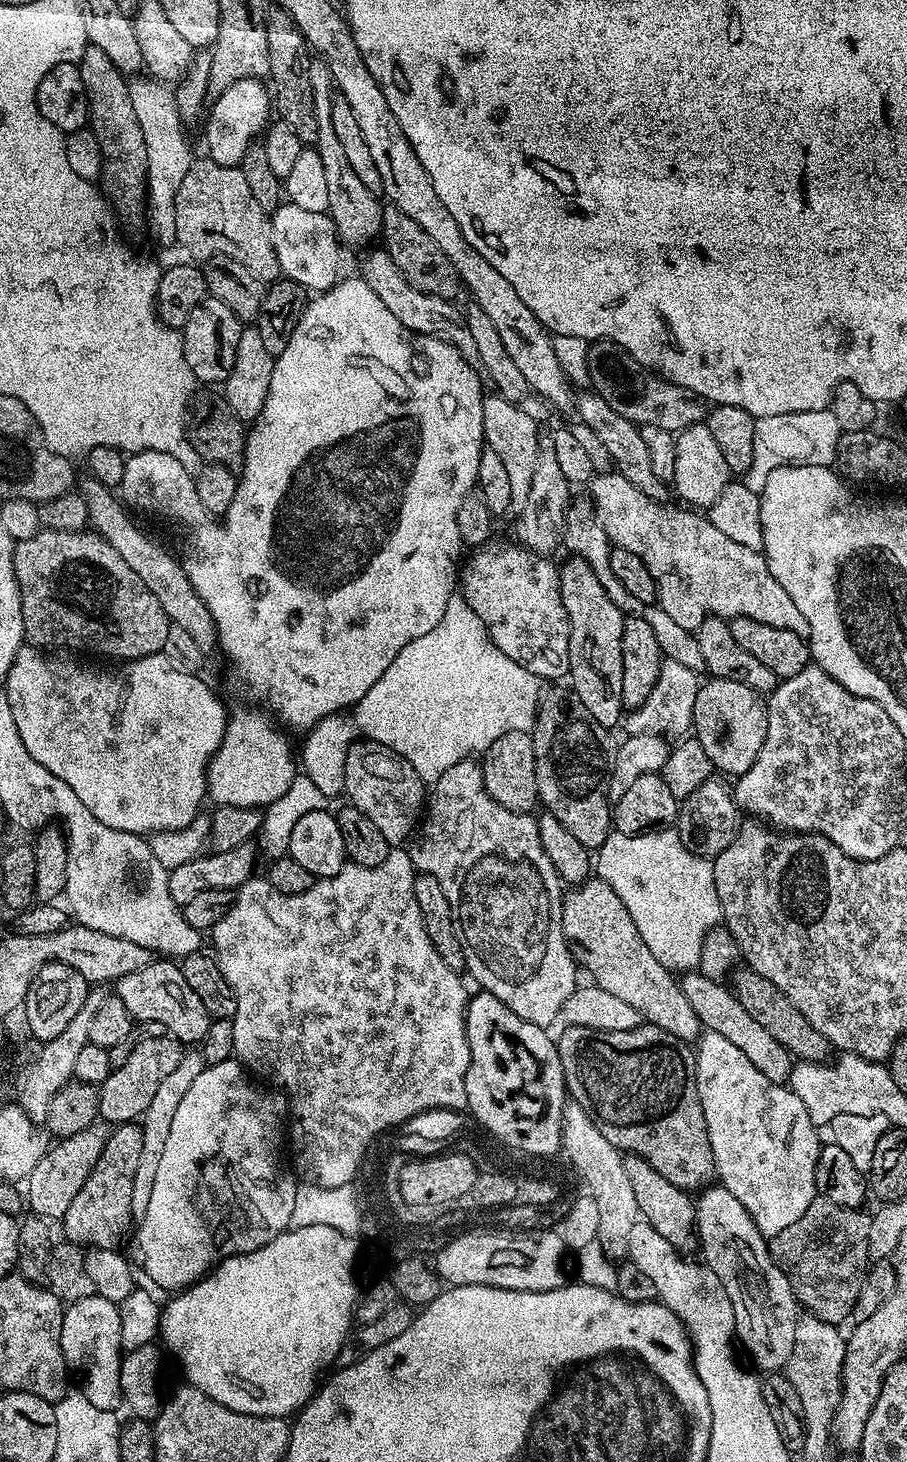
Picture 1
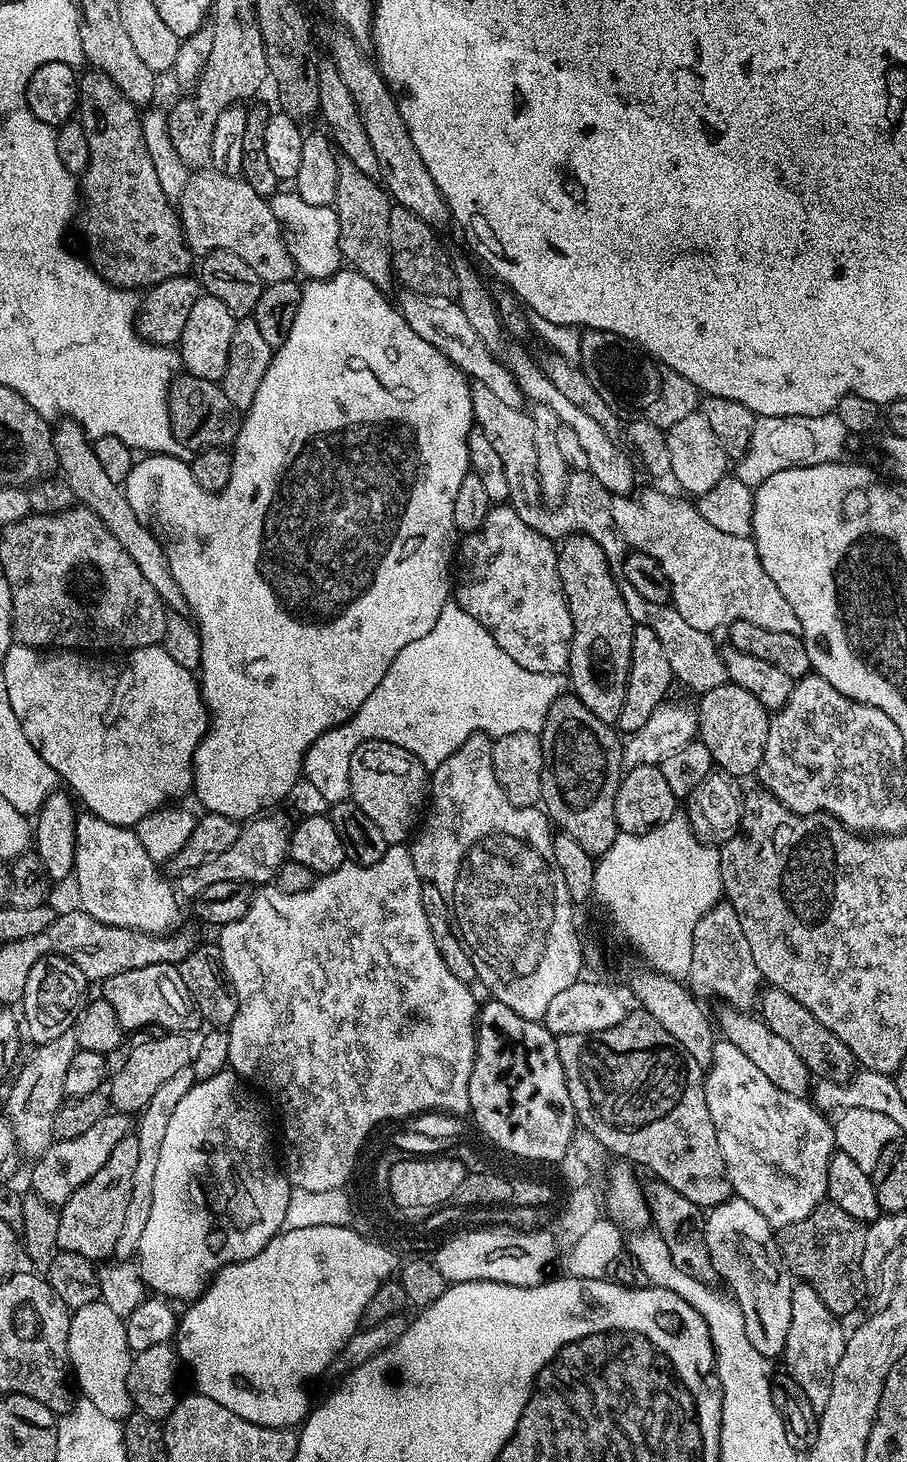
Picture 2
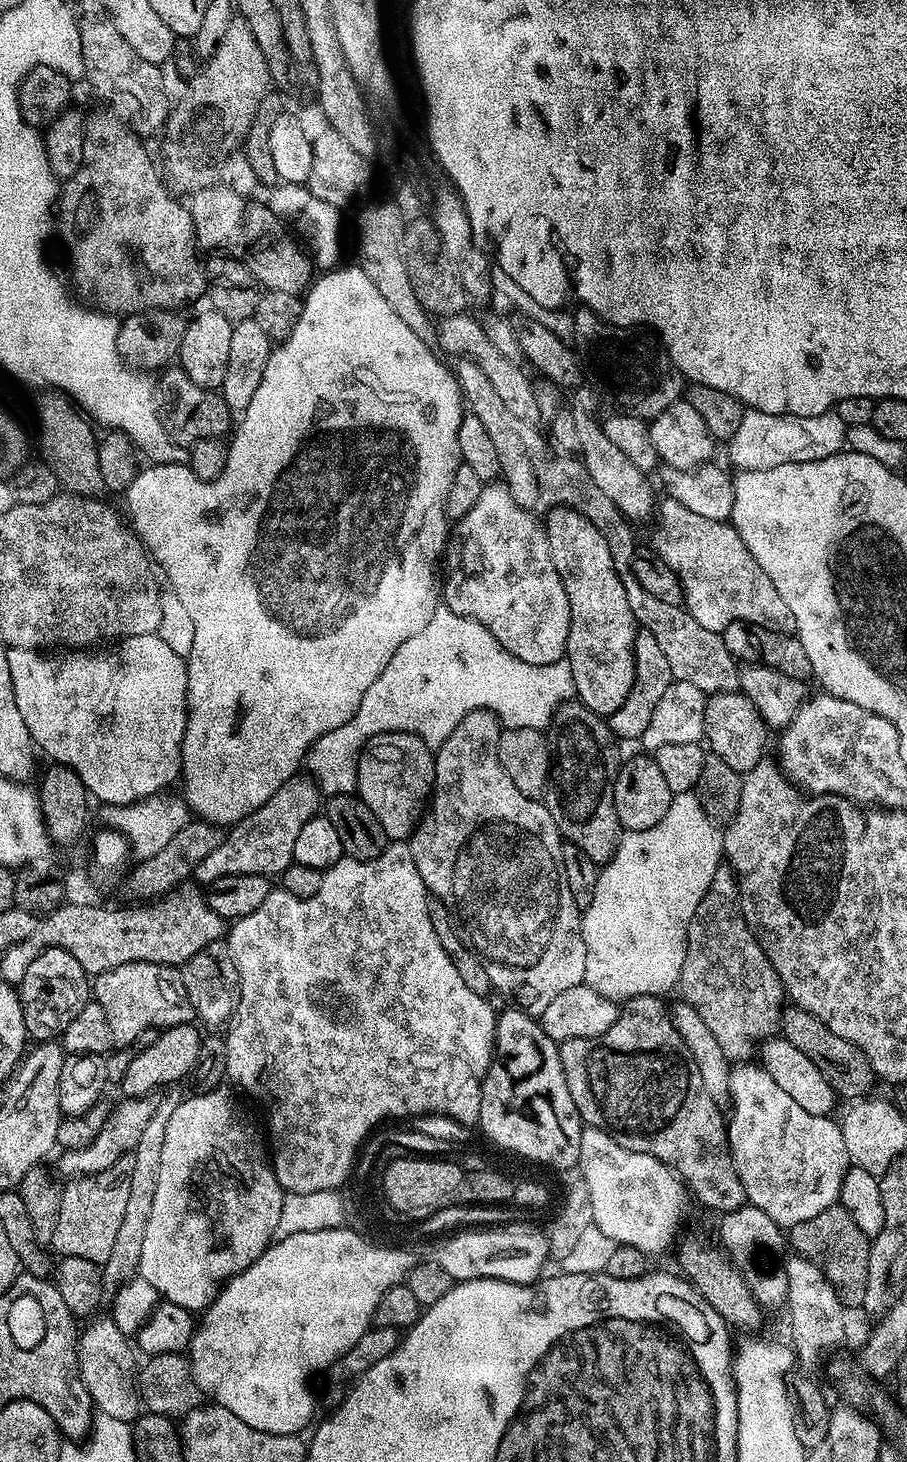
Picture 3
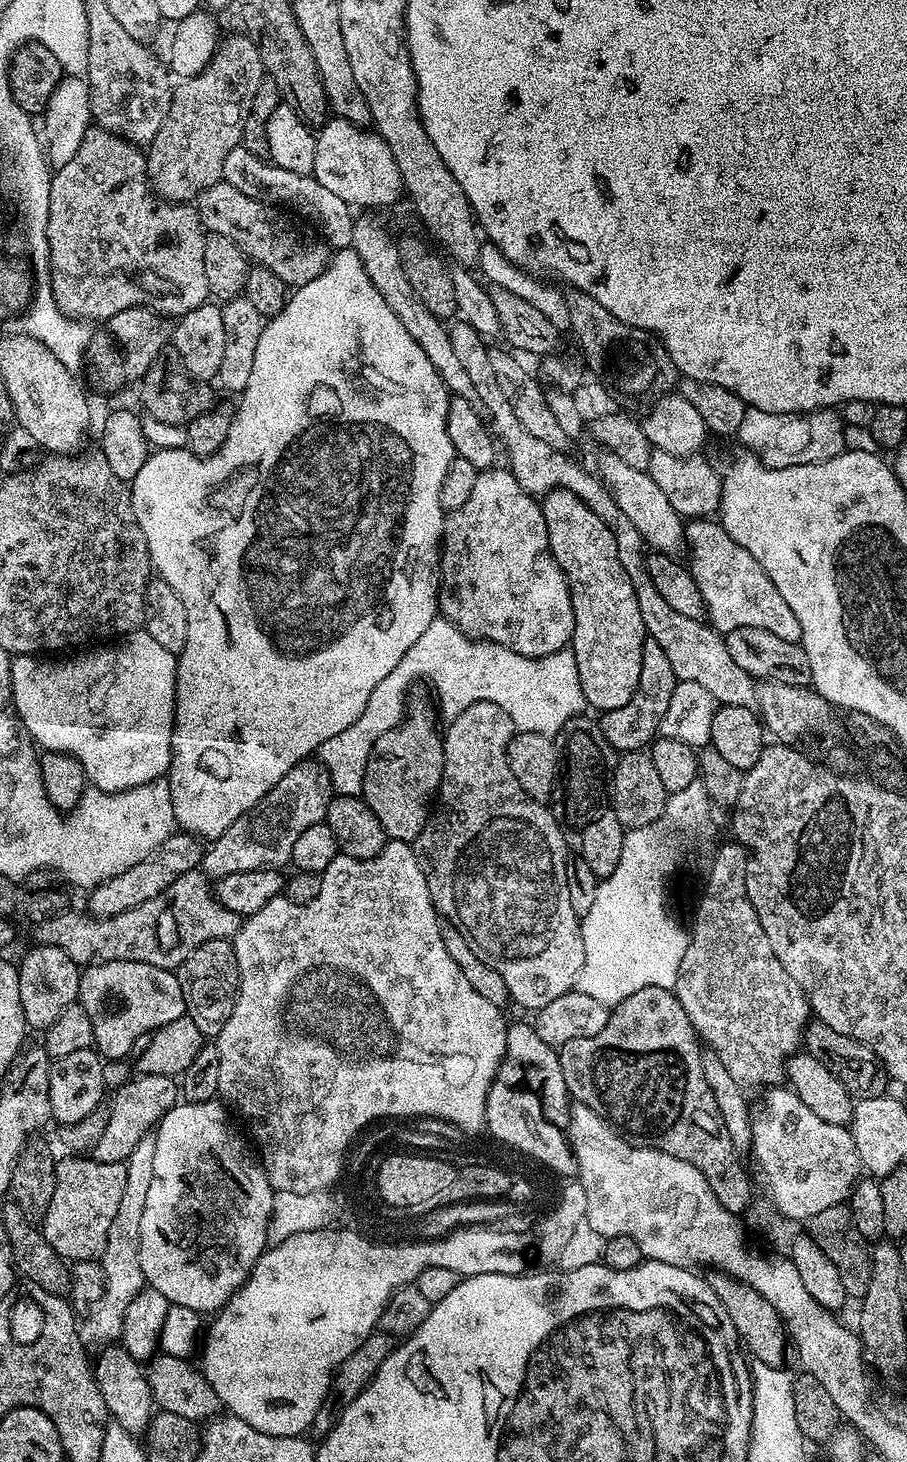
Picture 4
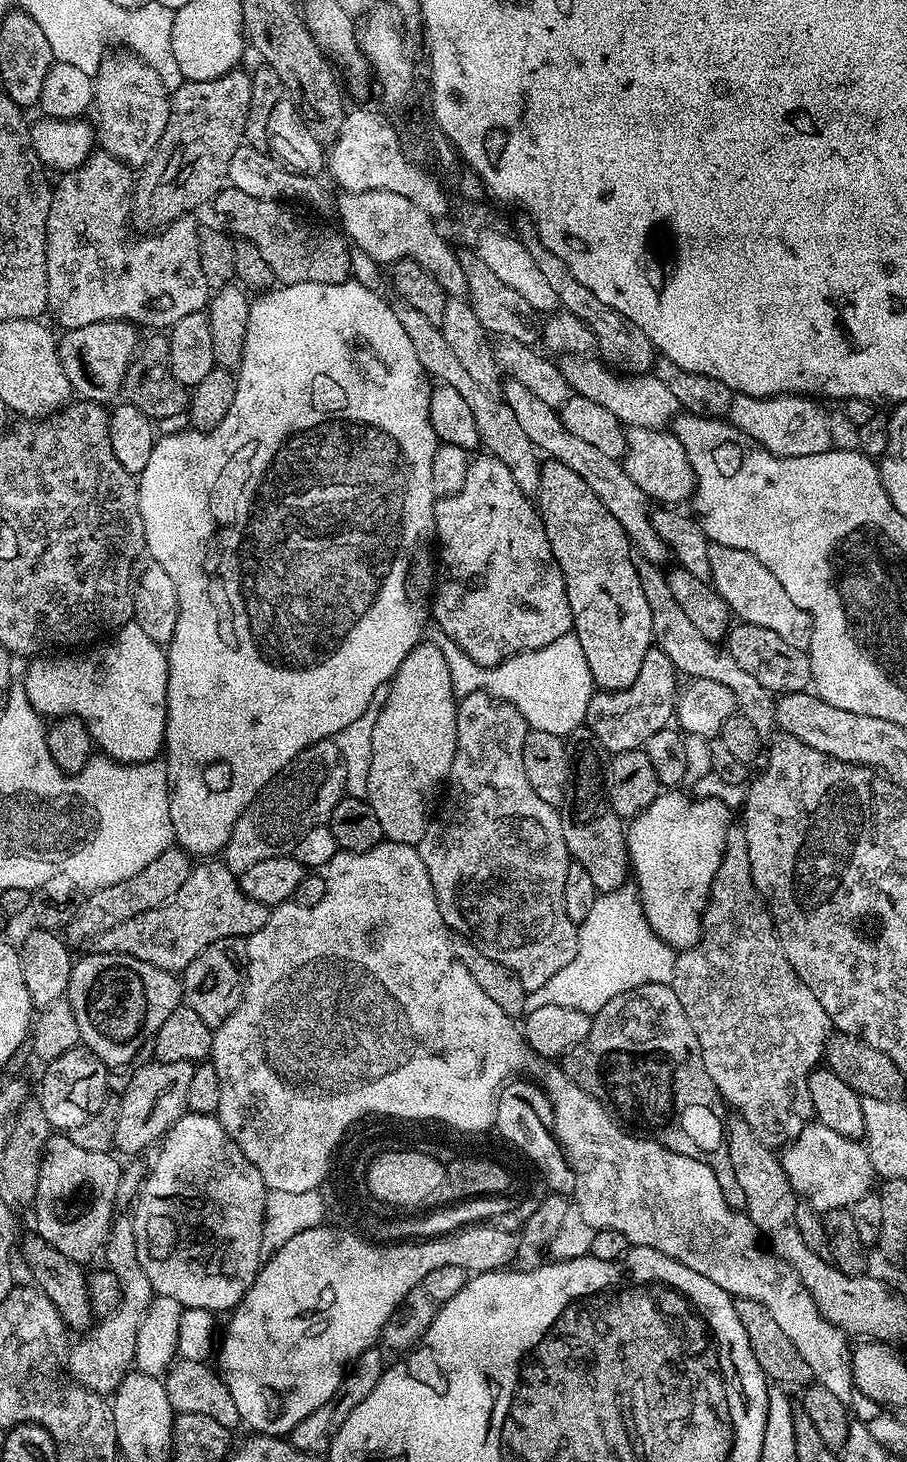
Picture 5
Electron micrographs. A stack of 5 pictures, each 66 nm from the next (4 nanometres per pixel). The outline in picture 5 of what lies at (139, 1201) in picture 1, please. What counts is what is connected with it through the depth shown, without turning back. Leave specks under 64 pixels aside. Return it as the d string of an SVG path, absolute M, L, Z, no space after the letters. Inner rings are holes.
M117 1215L105 1240L105 1264L118 1278L121 1300L114 1311L105 1313L88 1332L69 1347L66 1368L75 1383L103 1396L114 1393L135 1363L137 1332L151 1303L154 1293L145 1271L138 1262L136 1230L133 1217Z

